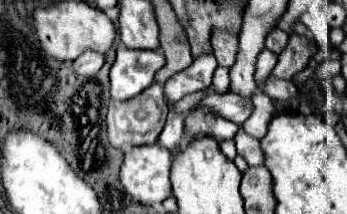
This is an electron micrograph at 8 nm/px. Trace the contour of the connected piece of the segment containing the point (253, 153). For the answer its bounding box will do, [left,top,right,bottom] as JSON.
[234,128,264,166]

